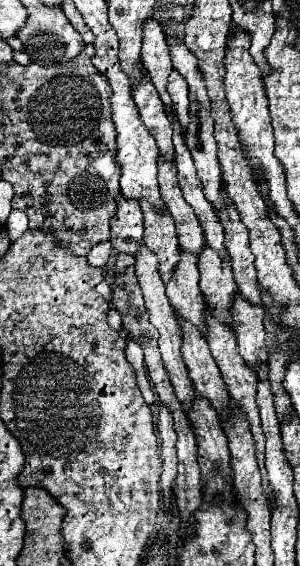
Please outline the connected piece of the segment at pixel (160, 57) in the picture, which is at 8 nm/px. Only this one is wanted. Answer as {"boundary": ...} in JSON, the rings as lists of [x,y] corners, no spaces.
{"boundary":[[[154,18],[144,20],[142,32],[144,32],[144,36],[142,36],[144,68],[148,70],[152,84],[160,92],[160,98],[164,100],[166,112],[170,112],[170,96],[166,96],[166,80],[168,80],[168,74],[172,72],[172,60],[170,60],[166,34],[164,34],[160,22]]]}

